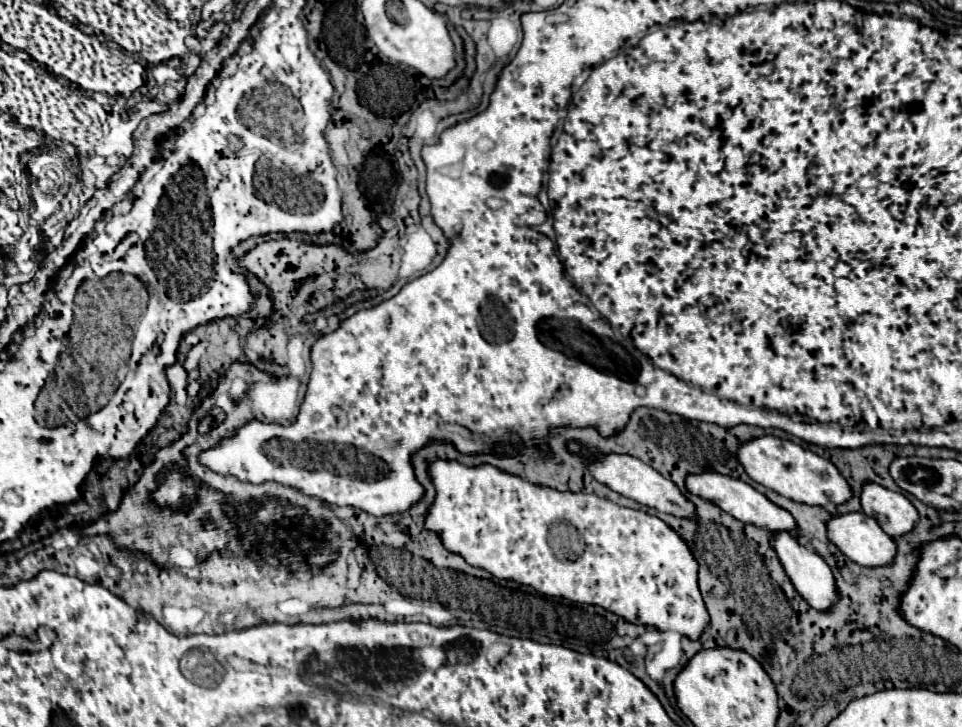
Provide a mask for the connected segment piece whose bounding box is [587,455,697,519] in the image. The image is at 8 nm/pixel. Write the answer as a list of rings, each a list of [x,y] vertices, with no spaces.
[[[607,455],[603,459],[587,459],[587,467],[591,467],[591,475],[611,487],[613,491],[641,503],[647,507],[653,507],[661,513],[669,513],[675,517],[685,517],[685,519],[697,519],[695,515],[695,505],[681,493],[681,489],[665,479],[661,473],[657,473],[653,467],[647,467],[639,459],[631,459],[631,455]]]

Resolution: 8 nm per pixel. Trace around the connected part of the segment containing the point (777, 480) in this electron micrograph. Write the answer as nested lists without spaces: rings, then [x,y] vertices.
[[[775,437],[753,439],[739,449],[739,461],[743,463],[747,475],[753,481],[757,481],[763,487],[777,491],[779,495],[793,499],[797,503],[817,505],[817,507],[843,505],[853,495],[851,485],[847,483],[847,479],[839,473],[839,469],[831,461],[827,461],[827,459],[815,455],[813,451],[807,451],[791,441],[781,441]]]

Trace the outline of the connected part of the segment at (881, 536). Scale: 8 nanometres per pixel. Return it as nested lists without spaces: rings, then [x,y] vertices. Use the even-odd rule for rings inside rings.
[[[847,513],[827,523],[827,537],[841,549],[841,553],[861,567],[891,565],[897,555],[897,543],[879,527],[879,523],[865,513]]]

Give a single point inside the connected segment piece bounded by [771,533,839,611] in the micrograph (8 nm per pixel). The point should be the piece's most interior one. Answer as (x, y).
(812, 577)

